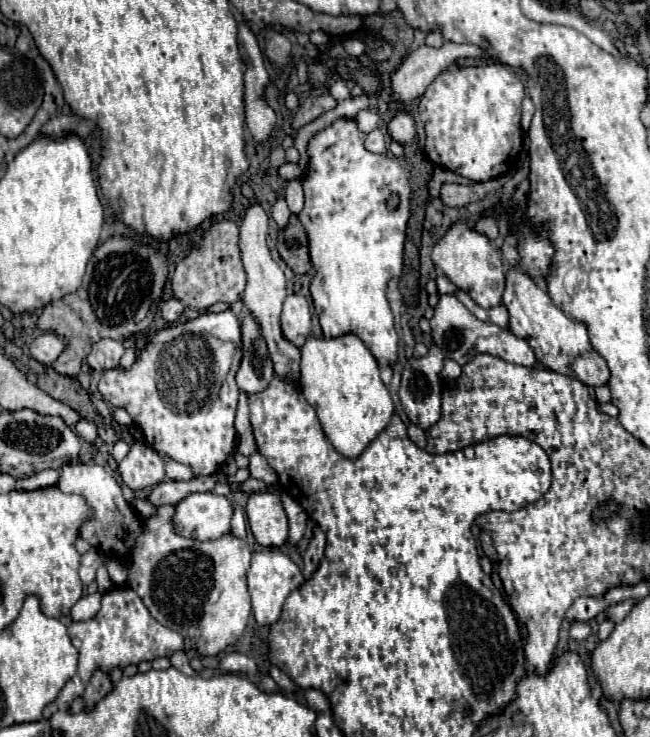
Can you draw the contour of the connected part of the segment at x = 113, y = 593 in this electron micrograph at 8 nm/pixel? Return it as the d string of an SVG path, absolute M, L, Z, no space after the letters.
M119 585L107 591L101 601L101 611L93 619L73 621L69 625L69 637L75 649L79 651L79 667L87 663L85 675L79 671L73 675L73 679L65 683L57 699L43 709L43 719L49 719L57 709L69 709L73 699L83 695L85 685L95 667L101 667L103 671L111 671L113 667L125 669L131 663L137 665L141 661L153 661L157 657L171 657L175 651L183 649L183 637L177 631L155 621L151 613L145 609L143 601L137 597L137 593L127 585Z

